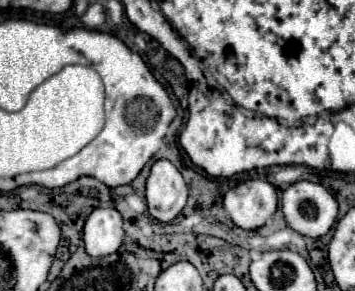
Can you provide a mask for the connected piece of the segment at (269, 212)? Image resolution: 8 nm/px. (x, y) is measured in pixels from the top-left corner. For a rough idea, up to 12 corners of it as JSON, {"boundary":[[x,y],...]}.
{"boundary":[[250,179],[224,195],[234,225],[254,231],[276,213],[278,193]]}

